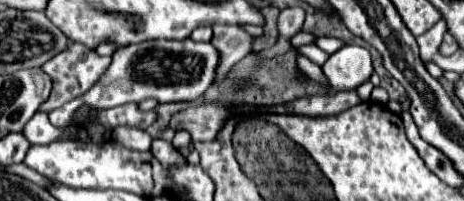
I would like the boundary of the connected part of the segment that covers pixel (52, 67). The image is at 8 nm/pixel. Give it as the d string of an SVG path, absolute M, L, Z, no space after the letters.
M69 42L67 50L63 50L63 54L57 54L55 58L51 58L43 64L43 70L53 78L53 90L51 90L49 100L39 110L51 112L51 110L59 108L61 102L67 102L67 98L77 98L79 94L85 94L95 82L99 82L99 78L107 72L109 64L111 64L109 56L99 56L99 54L95 54L95 50L91 50L79 42Z

